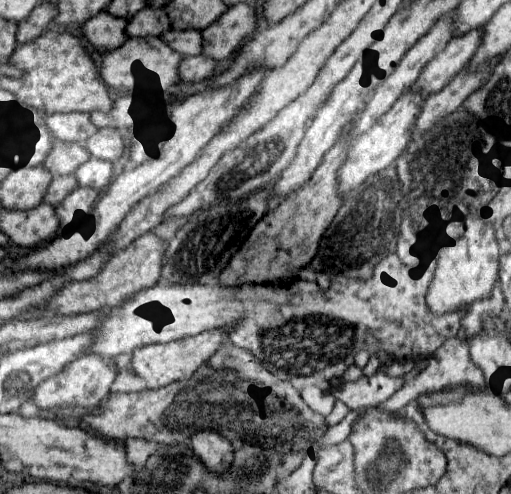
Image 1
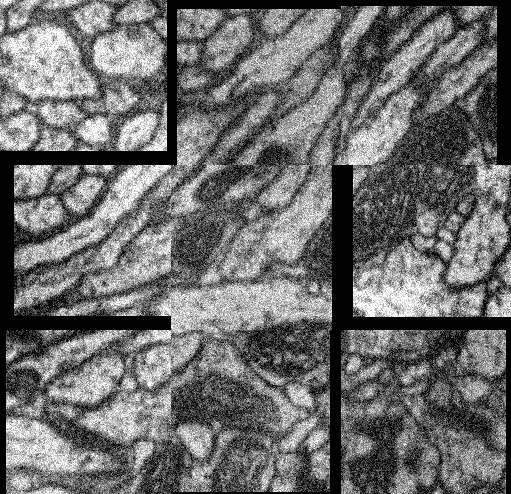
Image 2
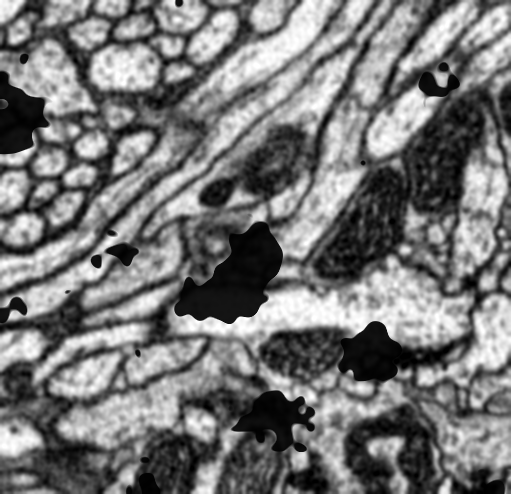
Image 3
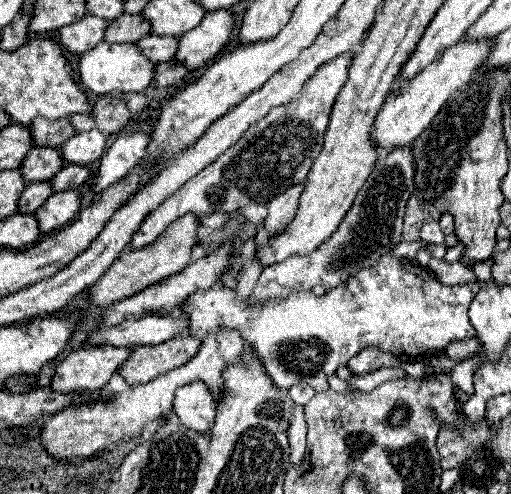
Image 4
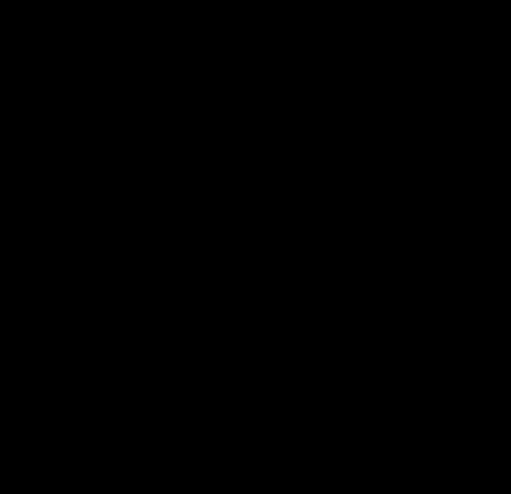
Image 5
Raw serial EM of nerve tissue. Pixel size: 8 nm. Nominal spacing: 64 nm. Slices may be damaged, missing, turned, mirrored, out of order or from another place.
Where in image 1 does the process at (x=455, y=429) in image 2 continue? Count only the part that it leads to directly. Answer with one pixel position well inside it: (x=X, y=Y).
(x=472, y=483)

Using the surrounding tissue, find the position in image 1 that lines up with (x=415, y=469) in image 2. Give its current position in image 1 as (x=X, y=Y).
(x=420, y=469)

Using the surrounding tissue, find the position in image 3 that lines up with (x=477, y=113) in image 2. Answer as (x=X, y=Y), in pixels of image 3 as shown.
(x=492, y=107)

